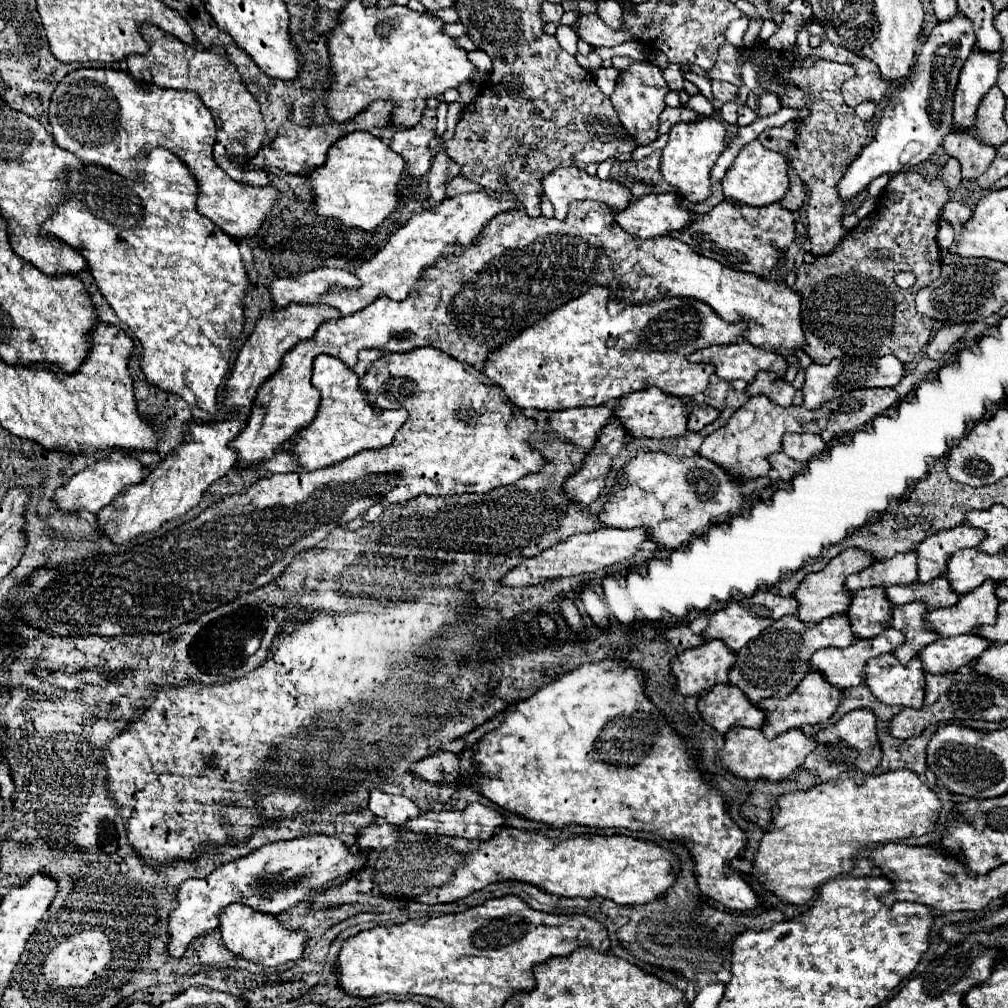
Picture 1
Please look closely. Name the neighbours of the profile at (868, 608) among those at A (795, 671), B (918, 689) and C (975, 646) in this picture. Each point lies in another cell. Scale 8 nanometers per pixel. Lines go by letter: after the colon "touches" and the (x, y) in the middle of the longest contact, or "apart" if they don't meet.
A: touches (851, 625)
B: apart
C: apart

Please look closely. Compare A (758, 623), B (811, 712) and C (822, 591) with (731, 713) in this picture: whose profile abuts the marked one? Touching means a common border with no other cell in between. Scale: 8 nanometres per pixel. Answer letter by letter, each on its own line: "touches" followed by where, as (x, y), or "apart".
A: apart
B: touches (765, 713)
C: apart

